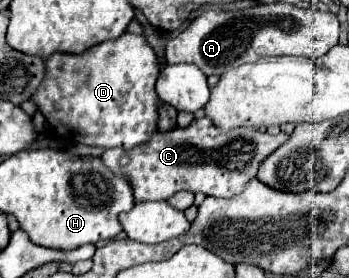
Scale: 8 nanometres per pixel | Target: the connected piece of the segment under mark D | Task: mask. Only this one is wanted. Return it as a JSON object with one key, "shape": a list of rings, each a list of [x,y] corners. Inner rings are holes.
{"shape":[[[121,34],[117,40],[109,40],[103,44],[97,44],[83,54],[53,54],[45,60],[47,72],[45,78],[35,92],[33,100],[37,102],[39,110],[49,120],[49,126],[59,134],[61,138],[69,138],[71,142],[81,142],[87,146],[101,146],[101,148],[133,148],[143,142],[157,130],[157,104],[159,96],[155,92],[155,80],[159,76],[157,58],[153,48],[143,40],[143,36],[137,34]]]}

